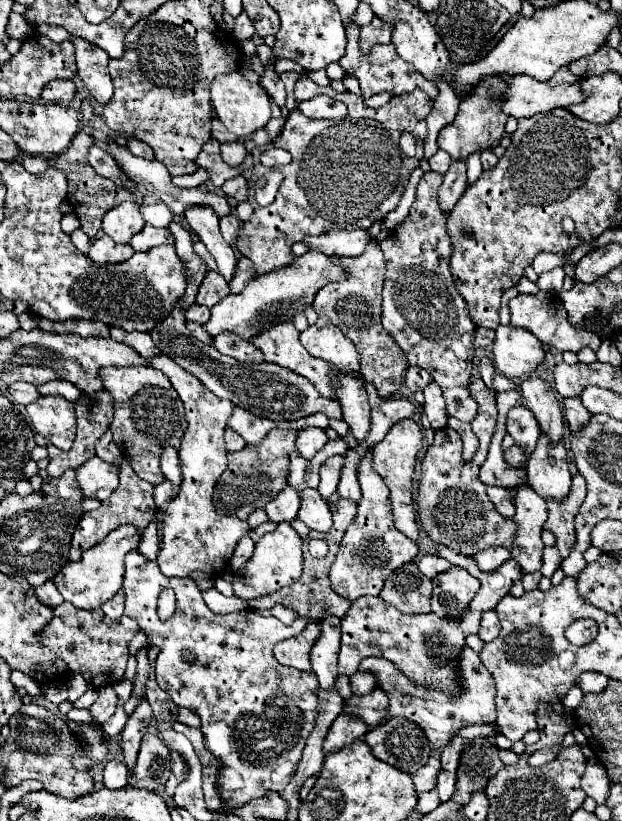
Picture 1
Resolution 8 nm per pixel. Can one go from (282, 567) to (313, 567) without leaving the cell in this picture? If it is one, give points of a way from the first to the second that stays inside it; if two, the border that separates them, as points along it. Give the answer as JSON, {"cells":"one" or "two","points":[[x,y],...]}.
{"cells":"two","points":[[248,601],[256,599],[258,596],[280,591],[280,588],[288,587],[300,579],[303,570],[304,544]]}

